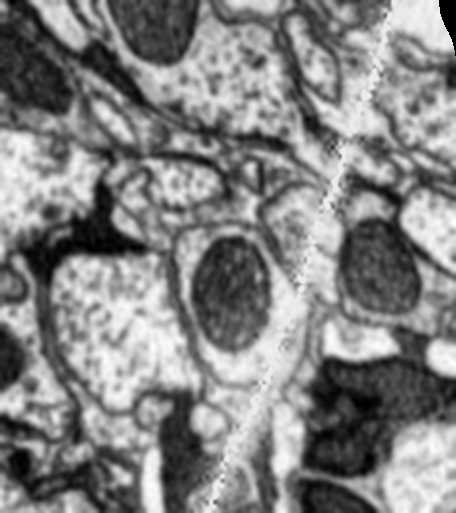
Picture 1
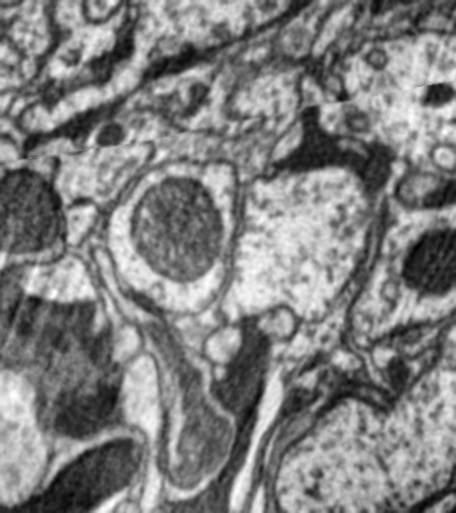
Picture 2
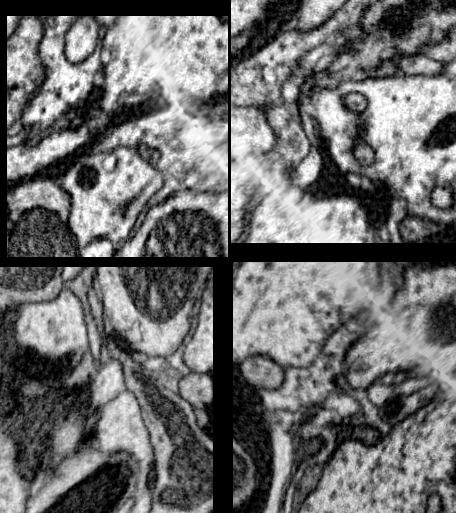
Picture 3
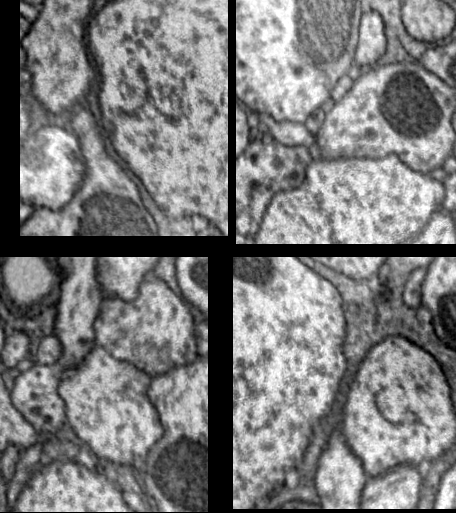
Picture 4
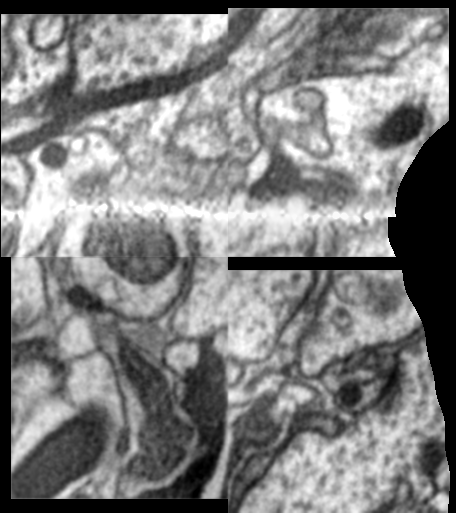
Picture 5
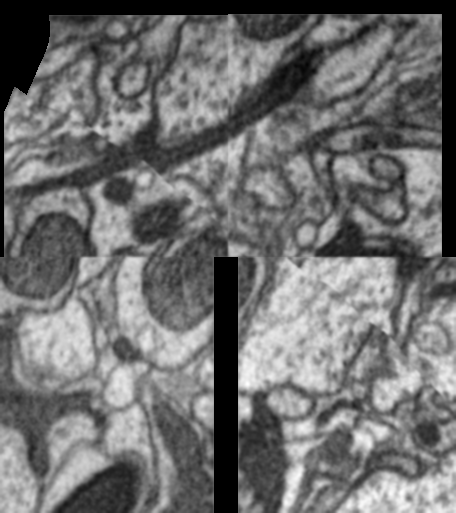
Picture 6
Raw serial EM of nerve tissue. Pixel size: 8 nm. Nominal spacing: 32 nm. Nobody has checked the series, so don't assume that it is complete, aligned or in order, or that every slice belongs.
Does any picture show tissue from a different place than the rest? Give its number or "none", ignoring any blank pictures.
4

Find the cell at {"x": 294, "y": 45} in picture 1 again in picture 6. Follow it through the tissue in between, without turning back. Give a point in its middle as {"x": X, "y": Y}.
{"x": 132, "y": 78}

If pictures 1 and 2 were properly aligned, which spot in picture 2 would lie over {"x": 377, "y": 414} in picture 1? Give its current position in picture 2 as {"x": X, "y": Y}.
{"x": 49, "y": 359}

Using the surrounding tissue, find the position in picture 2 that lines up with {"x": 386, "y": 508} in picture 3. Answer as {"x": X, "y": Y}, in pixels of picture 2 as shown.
{"x": 403, "y": 477}

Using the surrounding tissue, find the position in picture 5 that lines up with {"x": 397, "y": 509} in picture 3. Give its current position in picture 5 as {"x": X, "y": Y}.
{"x": 365, "y": 496}

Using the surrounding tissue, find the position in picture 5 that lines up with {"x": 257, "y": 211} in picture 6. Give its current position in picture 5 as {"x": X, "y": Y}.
{"x": 189, "y": 163}

